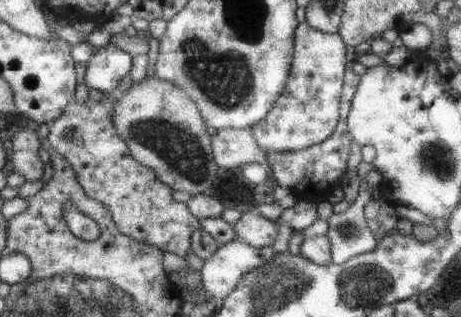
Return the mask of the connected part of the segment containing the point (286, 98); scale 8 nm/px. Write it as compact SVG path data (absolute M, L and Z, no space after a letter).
M303 21L295 28L293 49L285 90L265 118L250 128L254 143L267 153L301 151L321 143L333 133L338 121L343 71L347 63L342 39L337 34L317 31Z

